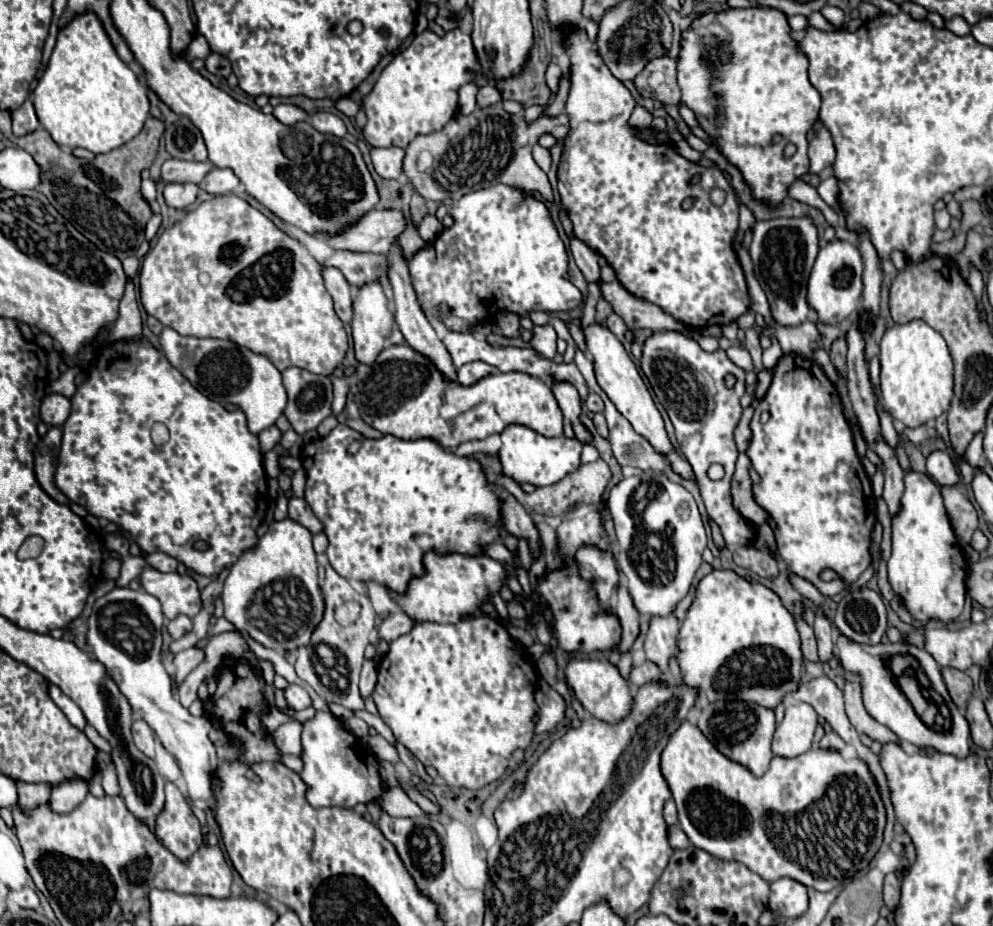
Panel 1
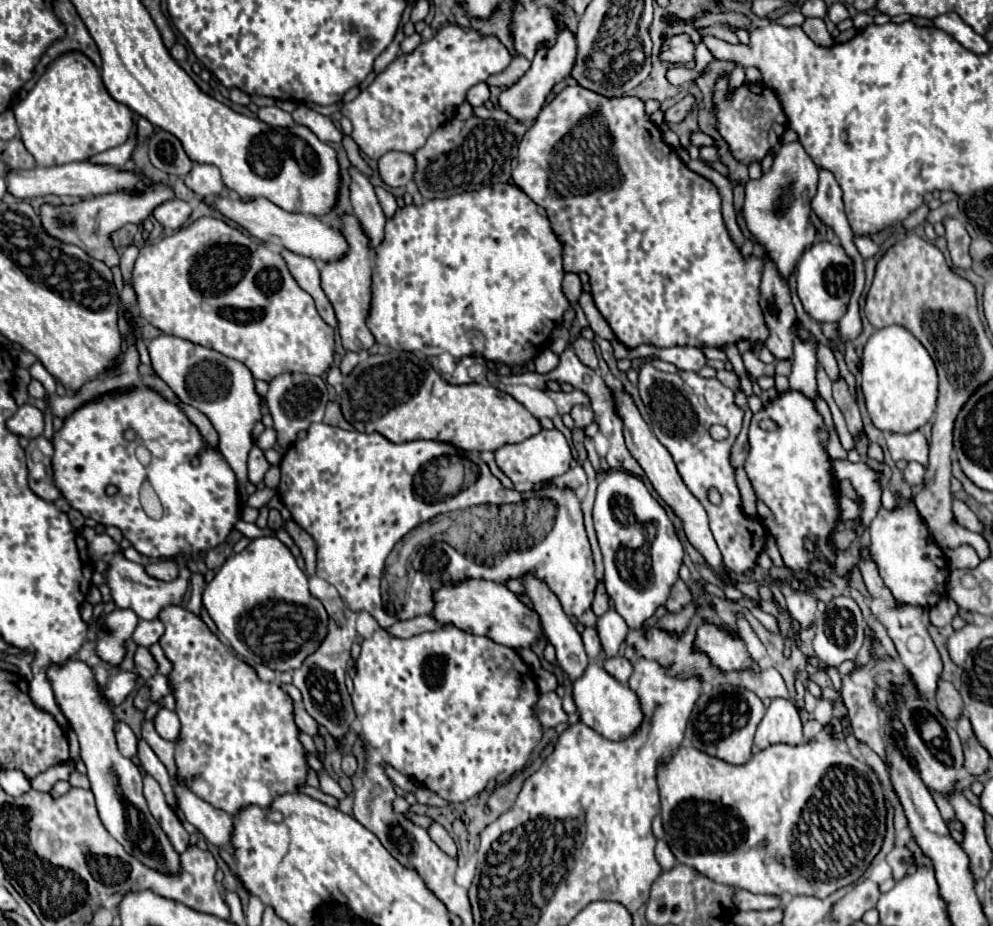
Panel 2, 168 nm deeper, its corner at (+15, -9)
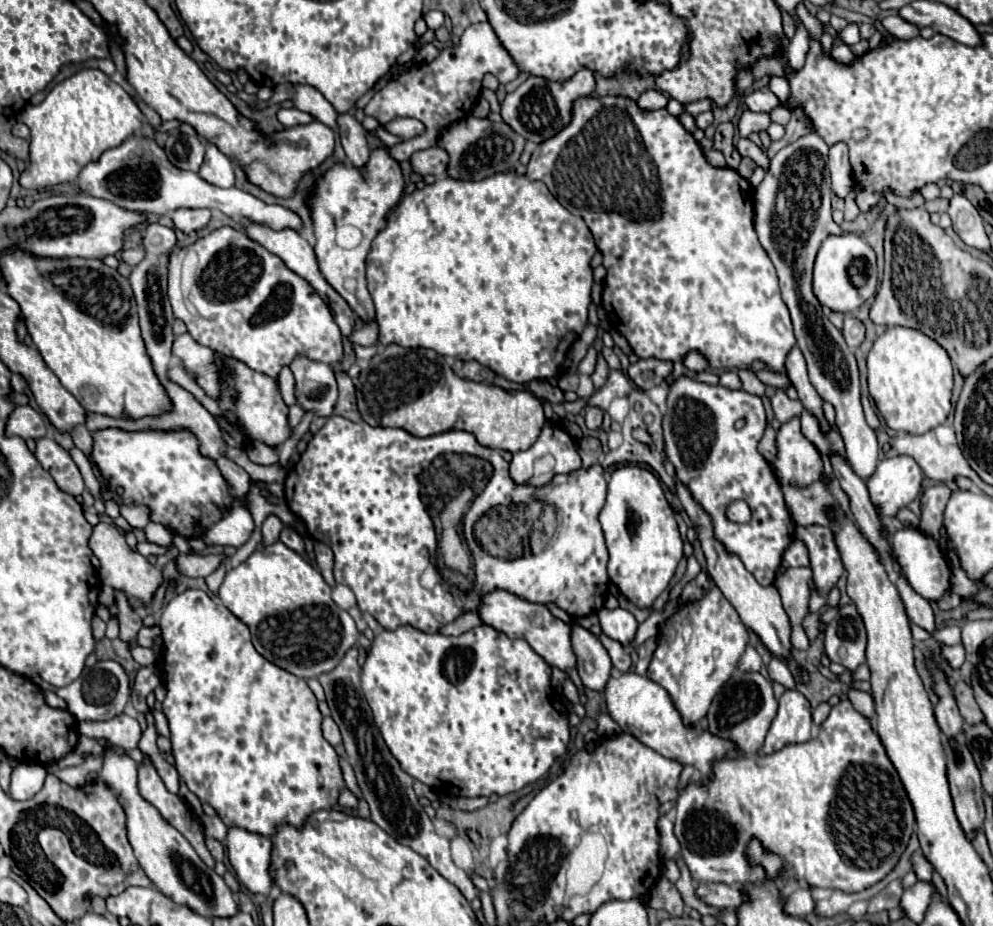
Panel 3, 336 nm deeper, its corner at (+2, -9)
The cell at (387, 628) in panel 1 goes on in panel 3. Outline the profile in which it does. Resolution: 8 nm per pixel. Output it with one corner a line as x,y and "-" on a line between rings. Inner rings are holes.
469,611
469,613
459,615
455,621
451,621
451,623
447,623
447,625
443,625
443,627
439,629
439,633
443,633
443,635
461,635
461,633
465,633
465,631
469,631
469,629
477,627
477,625
481,625
481,621
479,621
477,613

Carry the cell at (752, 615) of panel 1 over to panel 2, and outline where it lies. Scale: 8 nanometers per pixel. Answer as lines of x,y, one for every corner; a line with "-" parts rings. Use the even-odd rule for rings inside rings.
704,623
696,633
694,645
696,649
708,653
712,663
722,671
748,669
750,665
754,665
744,641
732,639
726,629
720,629
716,625

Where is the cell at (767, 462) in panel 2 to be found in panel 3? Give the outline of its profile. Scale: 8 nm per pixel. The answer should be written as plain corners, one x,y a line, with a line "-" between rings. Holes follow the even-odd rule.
799,417
783,423
777,431
777,455
771,461
781,485
807,487
823,475
823,461
817,447
801,433

